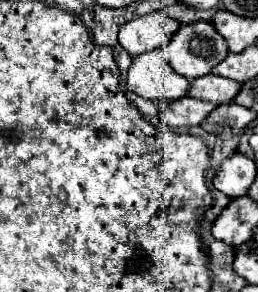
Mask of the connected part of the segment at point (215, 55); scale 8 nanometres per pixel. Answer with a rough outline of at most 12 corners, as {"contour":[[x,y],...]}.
{"contour":[[210,21],[180,25],[160,53],[188,81],[228,55]]}

